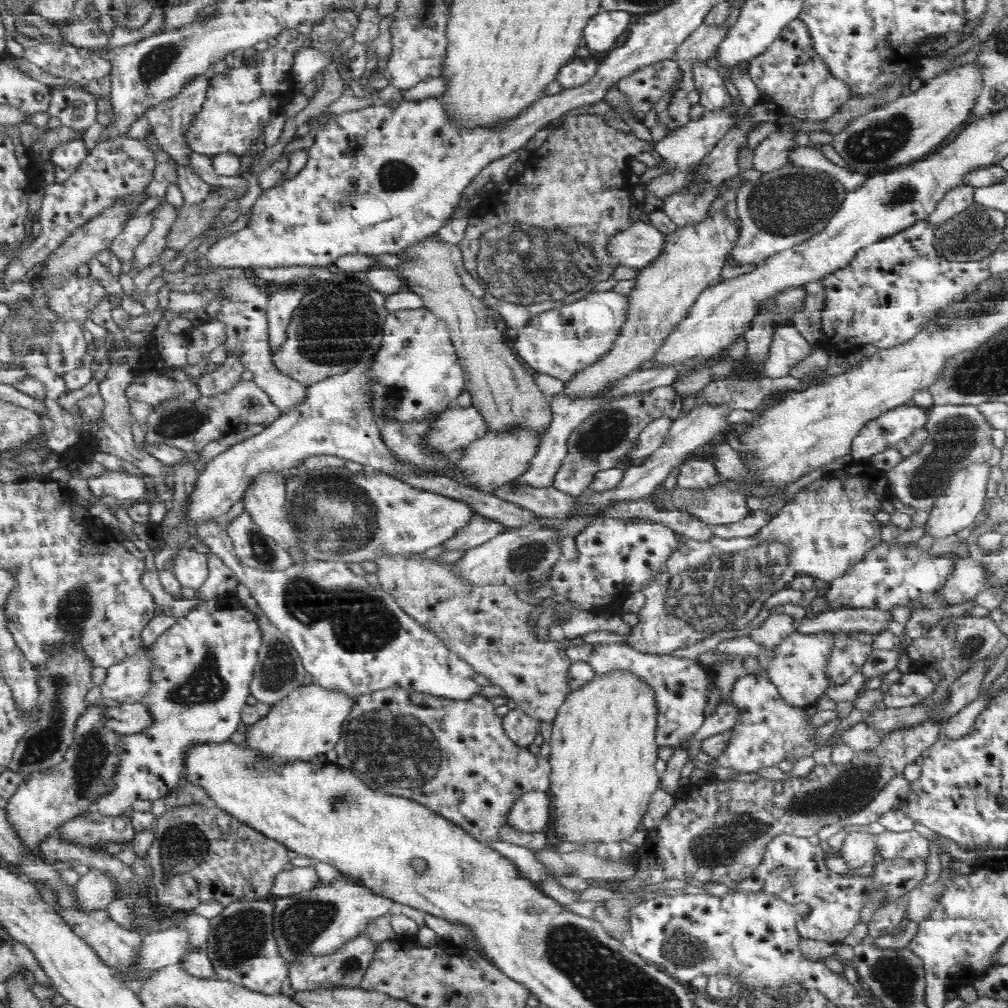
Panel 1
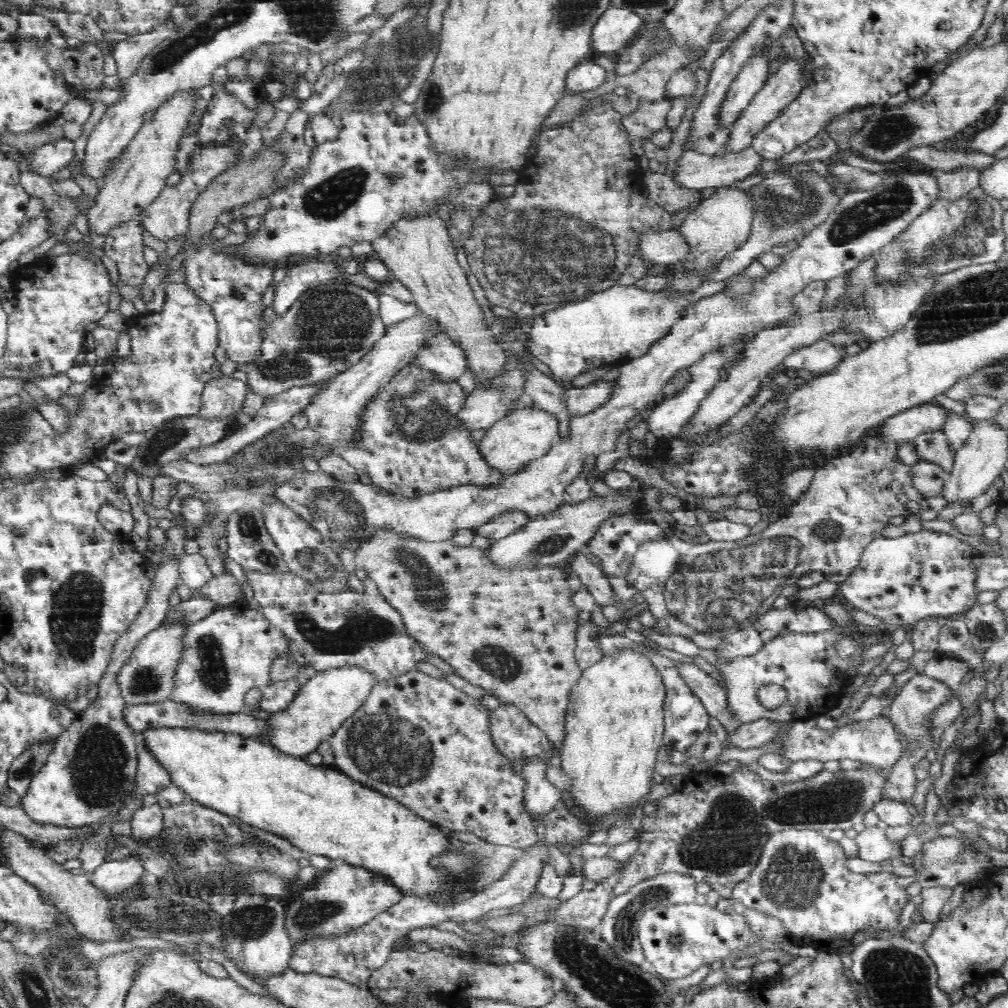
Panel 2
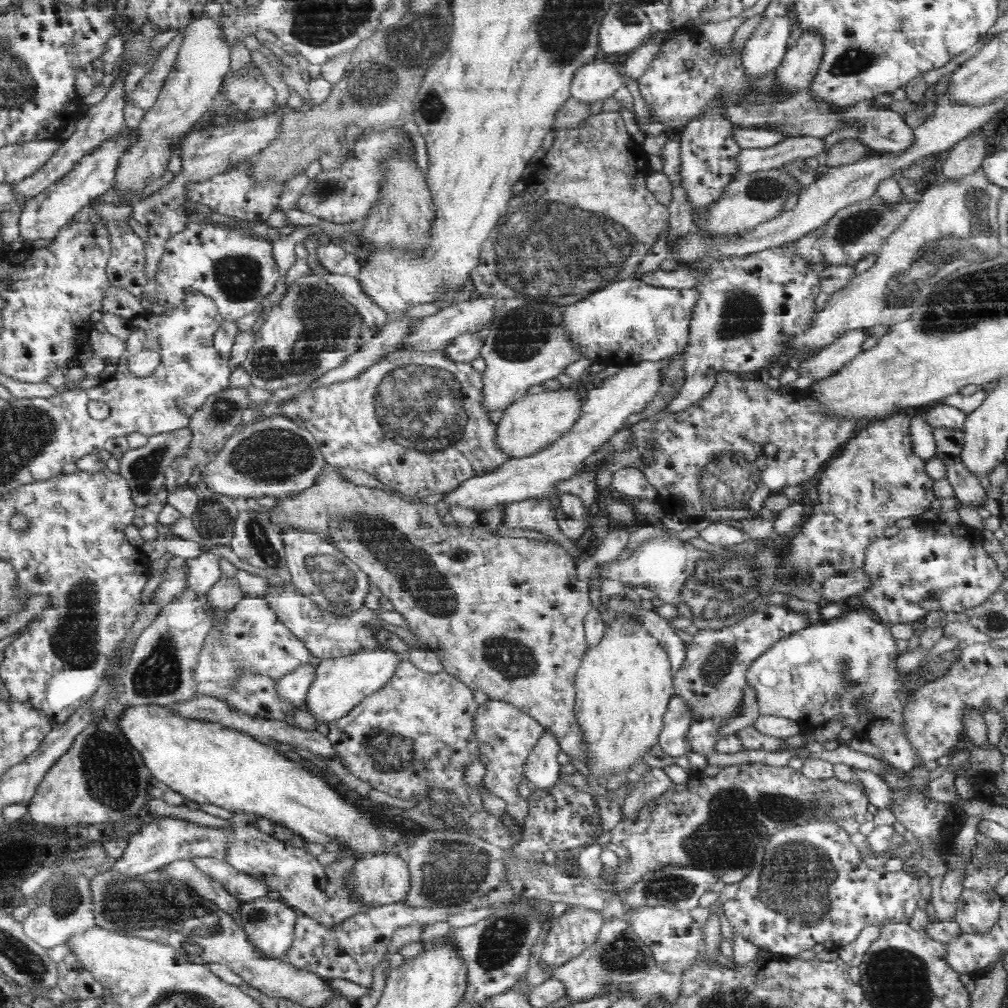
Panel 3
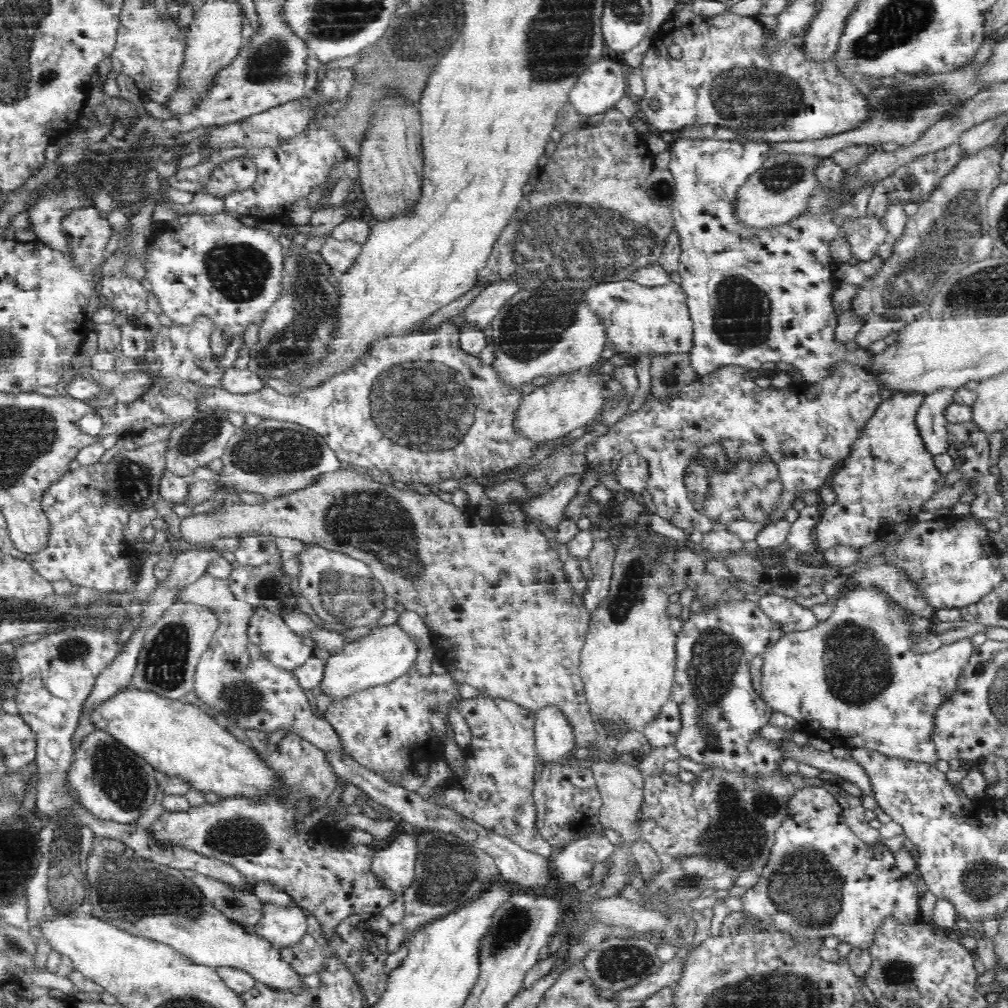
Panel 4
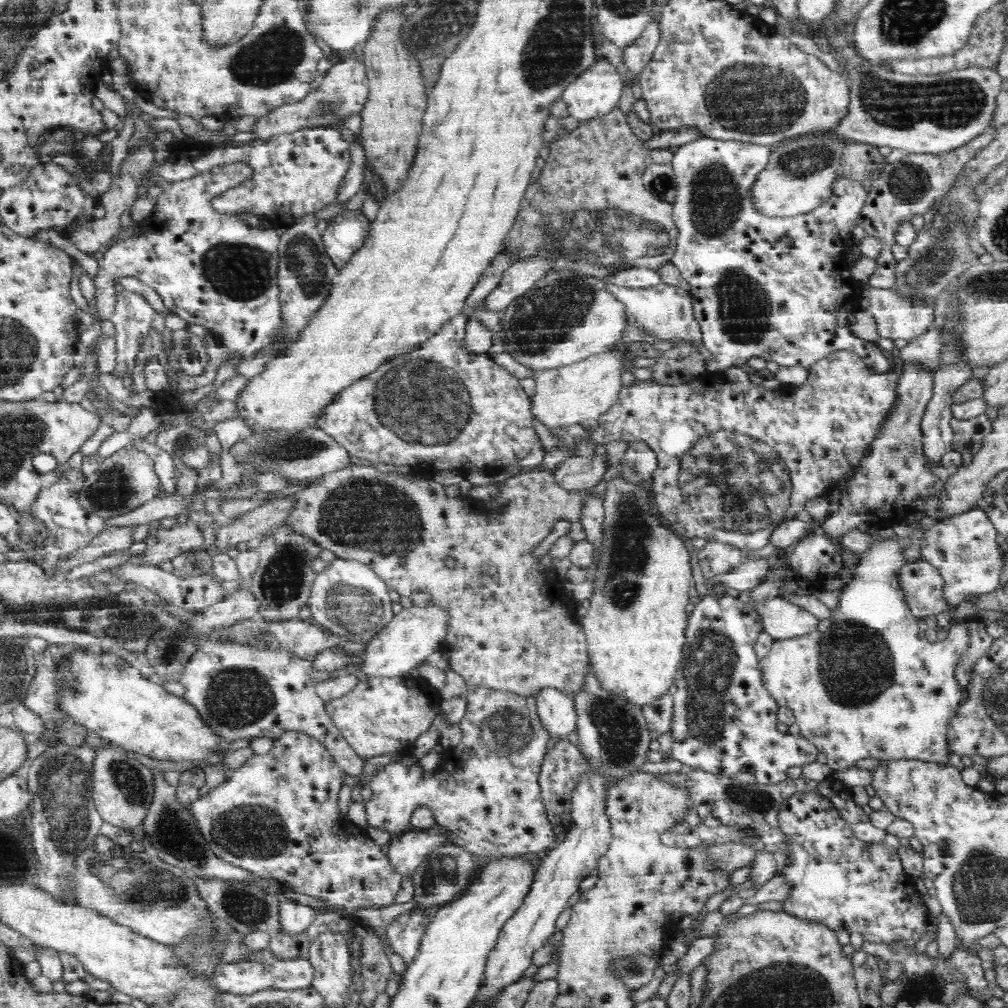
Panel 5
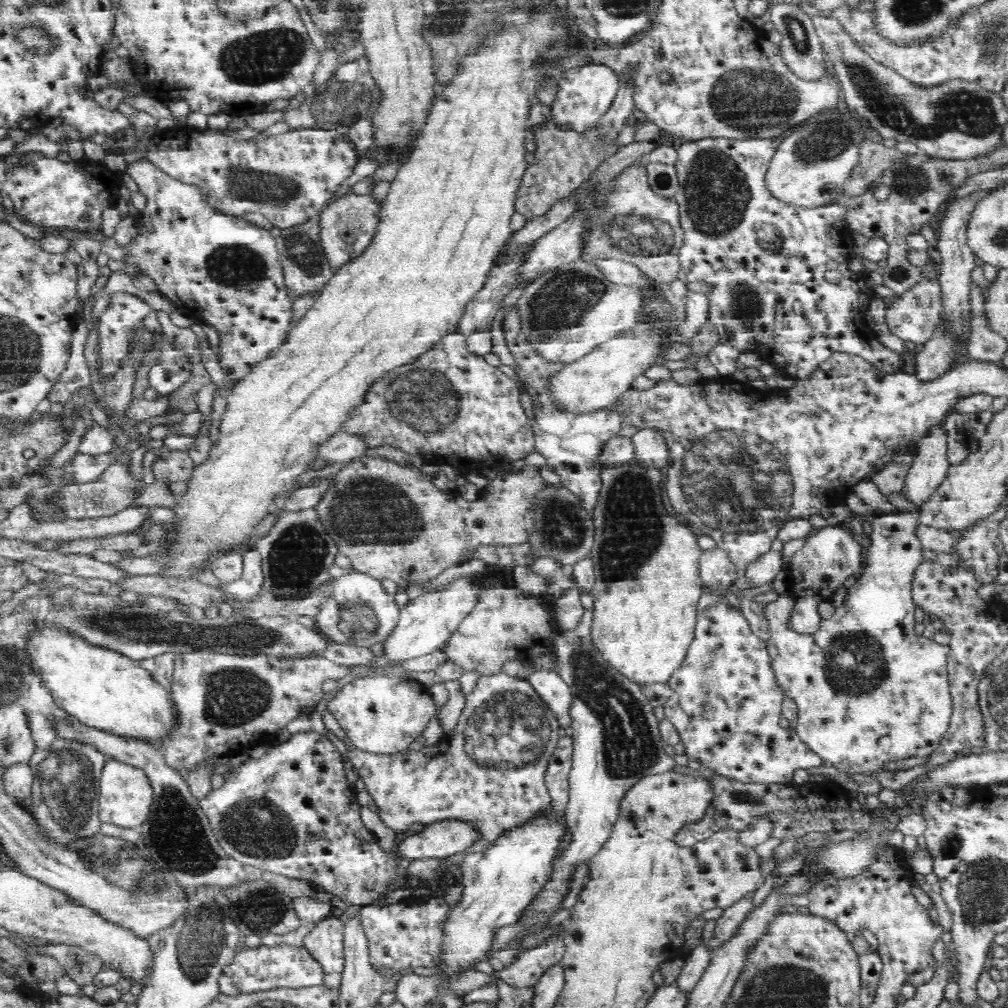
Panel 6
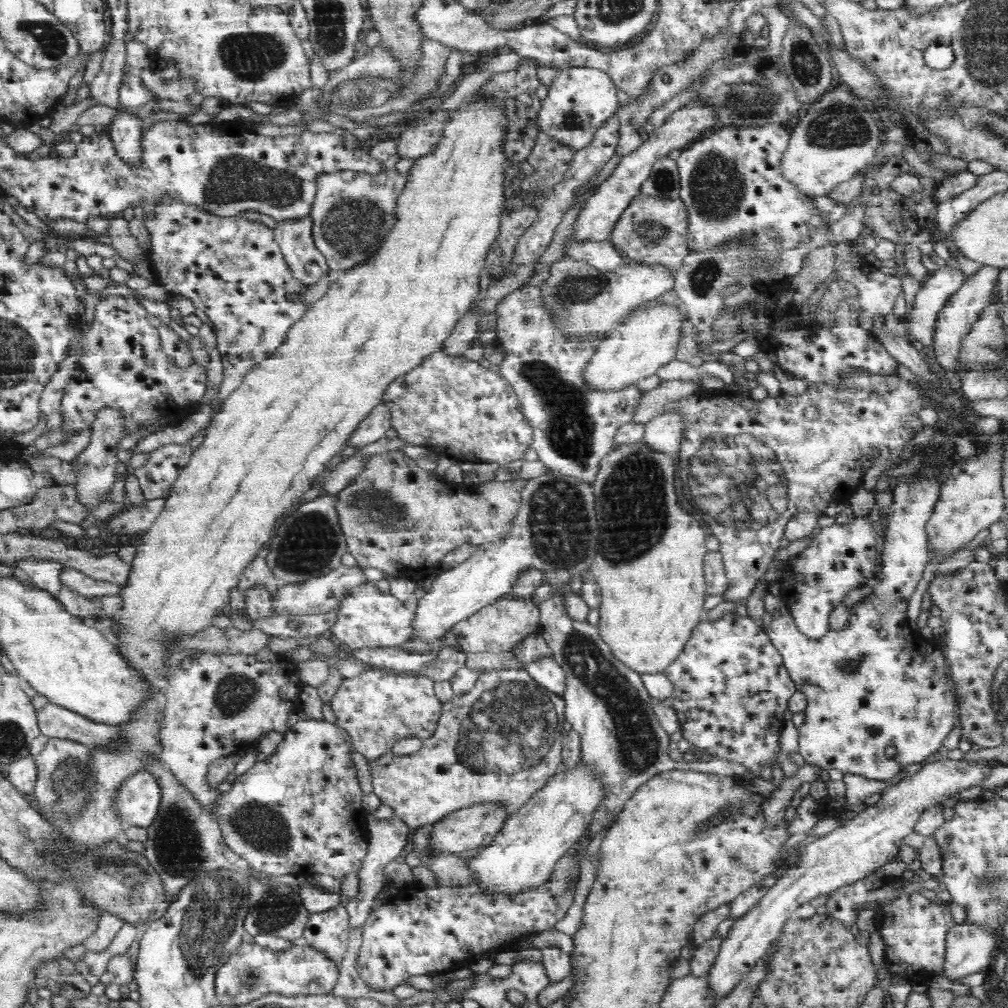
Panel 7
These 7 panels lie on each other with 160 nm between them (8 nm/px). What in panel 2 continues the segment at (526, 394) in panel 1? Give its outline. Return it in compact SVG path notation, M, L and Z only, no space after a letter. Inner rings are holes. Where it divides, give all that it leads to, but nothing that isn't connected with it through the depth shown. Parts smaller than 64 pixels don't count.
M428 208L427 211L421 212L420 216L401 217L392 224L392 228L376 235L371 240L374 254L386 265L391 277L408 288L420 312L440 321L442 332L460 343L476 380L491 379L504 368L505 354L495 343L494 334L487 329L483 311L468 285L464 269L456 259L456 249L444 220L436 210Z

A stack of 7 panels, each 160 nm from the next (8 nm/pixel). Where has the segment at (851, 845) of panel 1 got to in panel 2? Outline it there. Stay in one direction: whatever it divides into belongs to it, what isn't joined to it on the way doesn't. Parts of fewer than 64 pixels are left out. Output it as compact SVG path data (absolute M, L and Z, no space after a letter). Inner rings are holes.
M877 825L866 827L856 838L858 856L868 862L884 862L892 858L901 858L902 849L896 841L891 842L885 830Z

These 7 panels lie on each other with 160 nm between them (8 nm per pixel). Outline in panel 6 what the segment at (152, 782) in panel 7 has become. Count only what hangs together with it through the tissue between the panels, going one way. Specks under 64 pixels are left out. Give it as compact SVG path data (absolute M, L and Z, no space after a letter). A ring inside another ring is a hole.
M110 759L103 766L100 780L99 819L103 823L116 824L122 828L140 828L145 820L148 820L153 803L153 792L154 789L143 770Z

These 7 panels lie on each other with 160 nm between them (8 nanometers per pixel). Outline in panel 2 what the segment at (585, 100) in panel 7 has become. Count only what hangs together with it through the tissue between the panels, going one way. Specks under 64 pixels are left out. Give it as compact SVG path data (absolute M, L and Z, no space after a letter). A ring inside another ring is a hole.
M587 59L572 67L567 79L567 89L573 93L592 92L604 86L607 80L610 80L610 76L606 69L595 64L594 59Z

